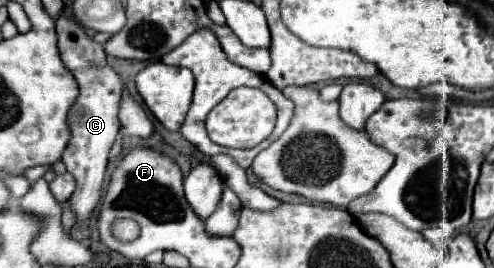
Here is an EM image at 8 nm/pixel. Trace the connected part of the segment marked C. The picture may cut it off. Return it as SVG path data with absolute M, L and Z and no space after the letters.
M69 16L57 18L57 38L59 38L59 52L65 68L73 74L73 78L79 84L79 96L69 108L67 114L67 126L71 132L69 144L63 152L63 162L67 166L67 172L73 174L77 182L77 190L71 196L71 208L77 214L77 222L83 222L89 218L93 208L97 206L101 198L101 186L107 170L107 158L111 152L111 146L119 134L121 122L119 122L119 102L123 94L123 82L119 76L109 68L103 46L93 42L85 30Z

